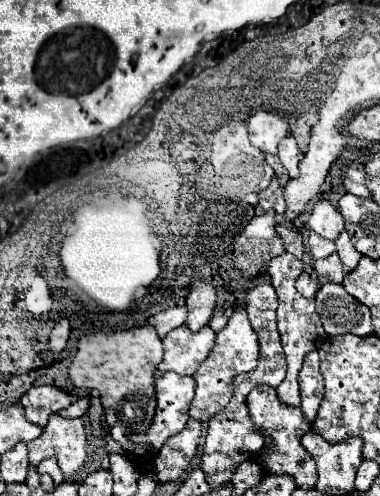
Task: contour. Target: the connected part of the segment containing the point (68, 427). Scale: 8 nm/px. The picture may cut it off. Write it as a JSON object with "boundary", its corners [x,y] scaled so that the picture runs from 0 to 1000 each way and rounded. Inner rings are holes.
{"boundary":[[[139,835],[113,863],[113,875],[71,895],[76,935],[103,940],[124,923],[150,923],[171,968],[192,968],[229,935],[234,883],[213,843],[182,847]]]}

